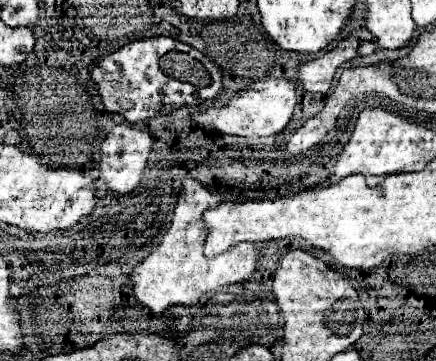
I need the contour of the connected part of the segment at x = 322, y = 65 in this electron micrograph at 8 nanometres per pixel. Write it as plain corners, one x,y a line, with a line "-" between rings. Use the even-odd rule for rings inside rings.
364,28
354,30
348,38
340,40
340,44
326,52
320,58
314,58
310,62
302,62
296,72
298,72
298,84
306,90
306,92
328,92
332,78
336,74
336,68
342,66
344,62
348,62
350,58
356,56
358,44
360,40
370,40
372,36
368,36
368,32
364,32

